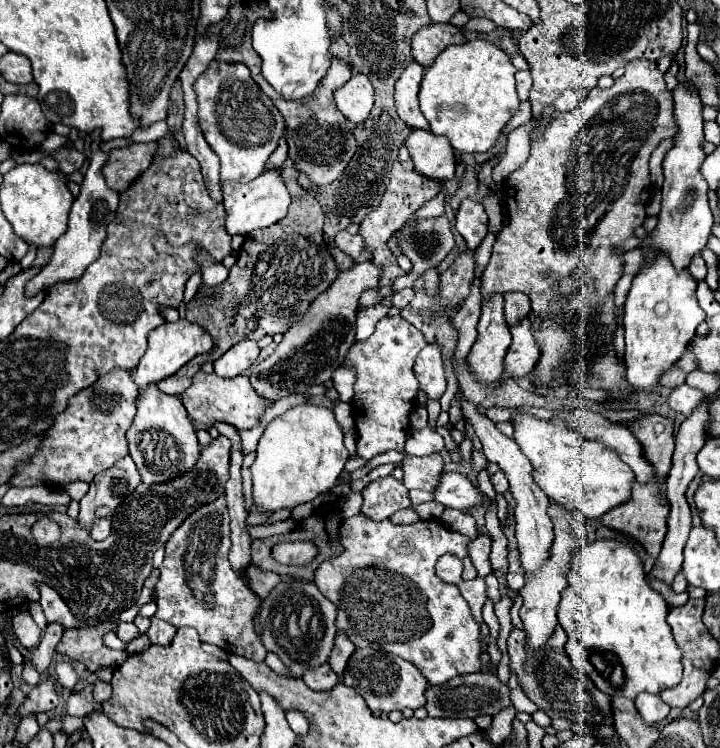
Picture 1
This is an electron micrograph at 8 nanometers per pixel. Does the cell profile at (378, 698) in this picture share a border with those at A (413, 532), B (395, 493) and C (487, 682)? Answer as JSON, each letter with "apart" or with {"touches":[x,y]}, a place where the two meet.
{"A":{"touches":[400,657]},"B":"apart","C":{"touches":[424,696]}}

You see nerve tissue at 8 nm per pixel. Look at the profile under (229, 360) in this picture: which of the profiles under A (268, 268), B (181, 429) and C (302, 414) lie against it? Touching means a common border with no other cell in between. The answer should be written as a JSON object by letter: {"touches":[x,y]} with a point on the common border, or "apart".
{"A":{"touches":[233,345]},"B":"apart","C":"apart"}

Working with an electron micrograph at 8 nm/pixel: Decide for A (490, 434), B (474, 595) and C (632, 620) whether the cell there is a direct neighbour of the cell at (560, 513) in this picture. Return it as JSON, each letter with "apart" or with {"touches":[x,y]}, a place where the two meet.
{"A":{"touches":[550,544]},"B":"apart","C":{"touches":[566,581]}}

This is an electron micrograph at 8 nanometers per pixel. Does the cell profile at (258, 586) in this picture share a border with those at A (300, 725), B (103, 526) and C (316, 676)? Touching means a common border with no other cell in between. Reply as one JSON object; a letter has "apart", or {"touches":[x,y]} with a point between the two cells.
{"A":"apart","B":"apart","C":"apart"}

